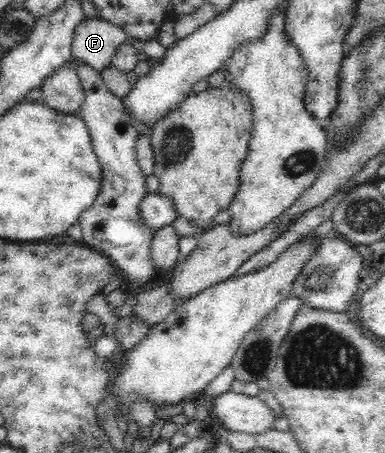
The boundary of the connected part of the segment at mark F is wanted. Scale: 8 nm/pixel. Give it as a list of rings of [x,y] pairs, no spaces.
[[[84,19],[76,27],[71,43],[70,60],[101,73],[111,66],[118,46],[126,41],[127,33],[102,19]]]

